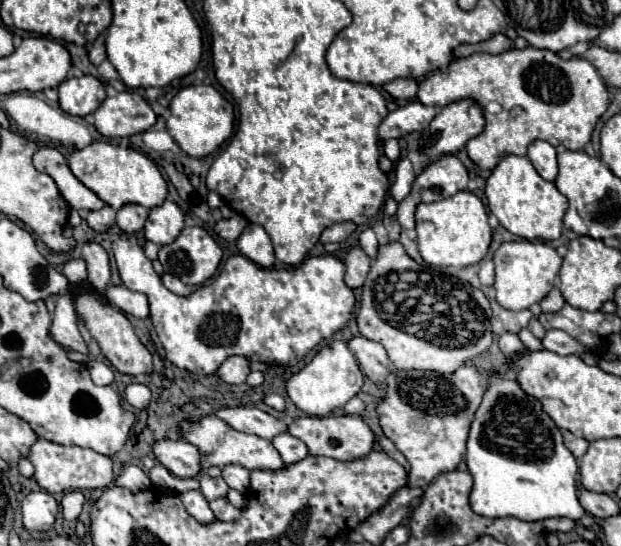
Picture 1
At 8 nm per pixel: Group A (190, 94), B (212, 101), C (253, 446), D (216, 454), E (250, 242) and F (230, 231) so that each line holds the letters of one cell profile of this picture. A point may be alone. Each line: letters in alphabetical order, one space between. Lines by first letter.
A B
C D
E
F

